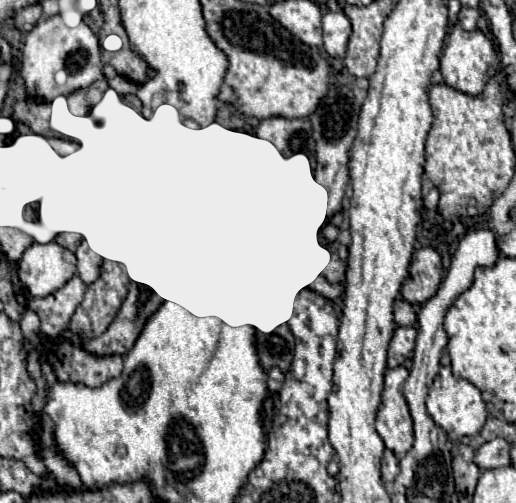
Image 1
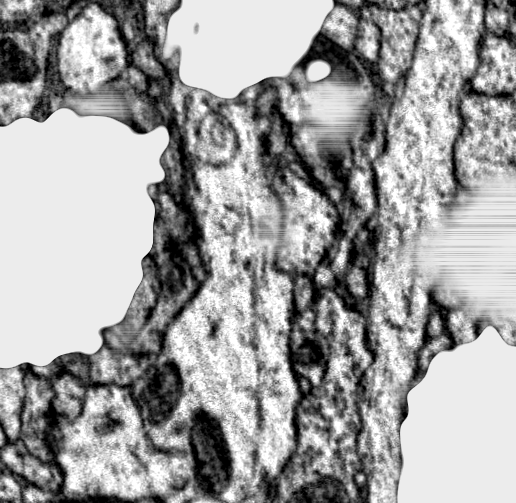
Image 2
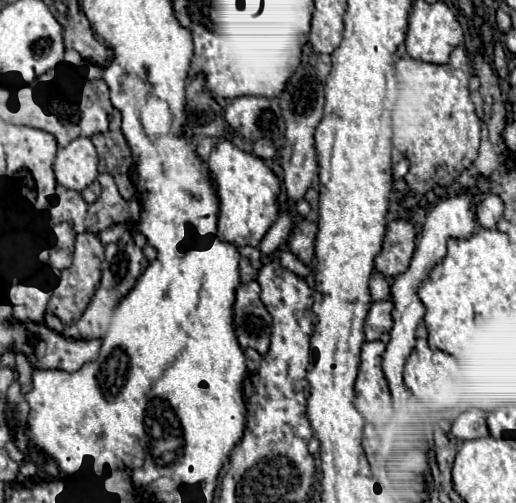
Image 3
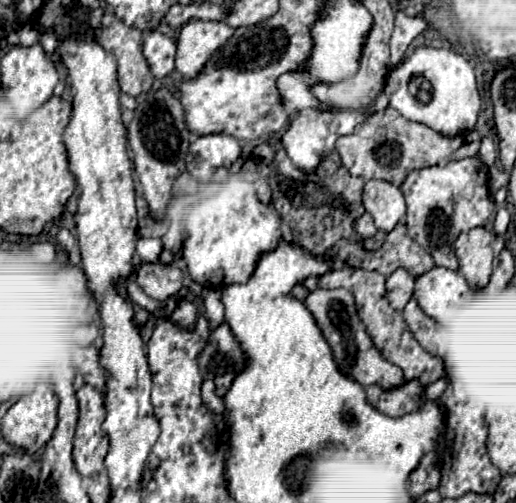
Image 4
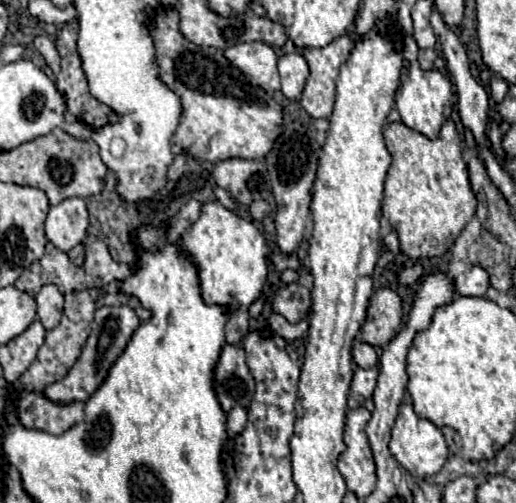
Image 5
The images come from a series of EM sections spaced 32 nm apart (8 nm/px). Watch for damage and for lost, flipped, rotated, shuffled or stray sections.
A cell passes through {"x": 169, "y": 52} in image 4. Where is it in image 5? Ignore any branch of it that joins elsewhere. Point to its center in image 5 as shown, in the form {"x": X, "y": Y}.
{"x": 294, "y": 70}

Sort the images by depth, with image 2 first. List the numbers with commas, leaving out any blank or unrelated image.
2, 3, 1, 5, 4

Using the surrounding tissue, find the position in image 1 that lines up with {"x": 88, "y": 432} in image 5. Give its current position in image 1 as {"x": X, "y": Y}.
{"x": 126, "y": 387}

